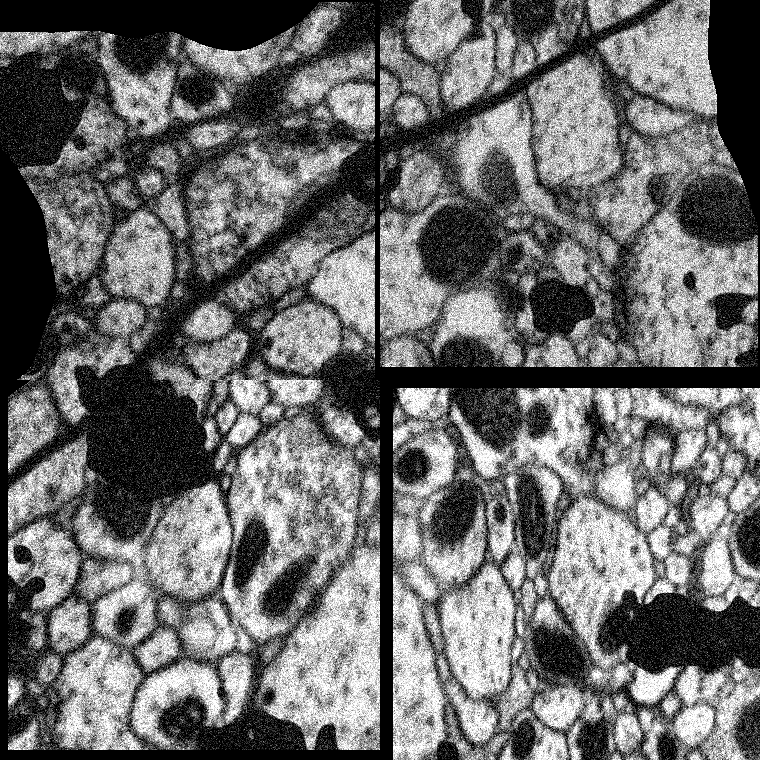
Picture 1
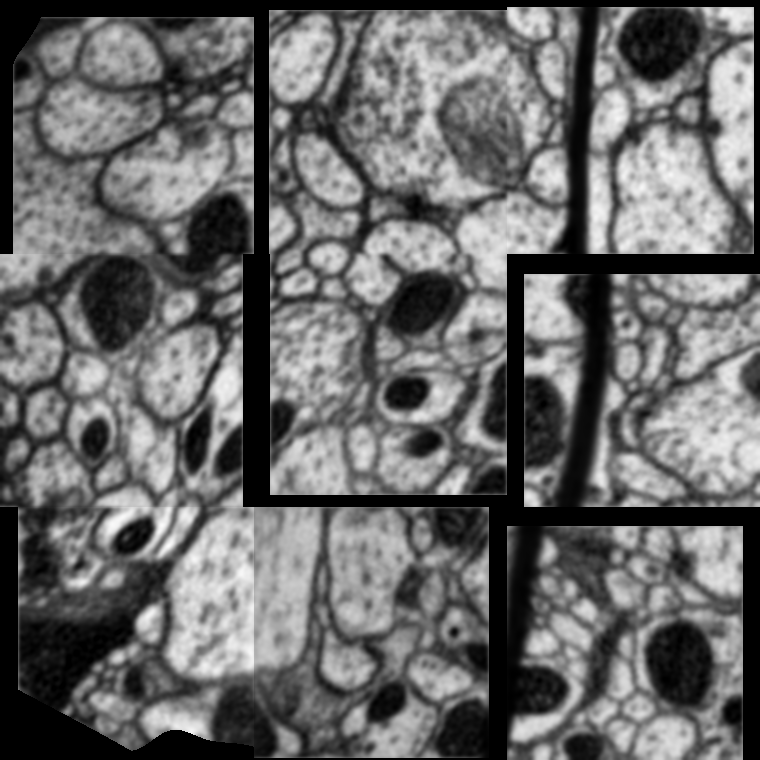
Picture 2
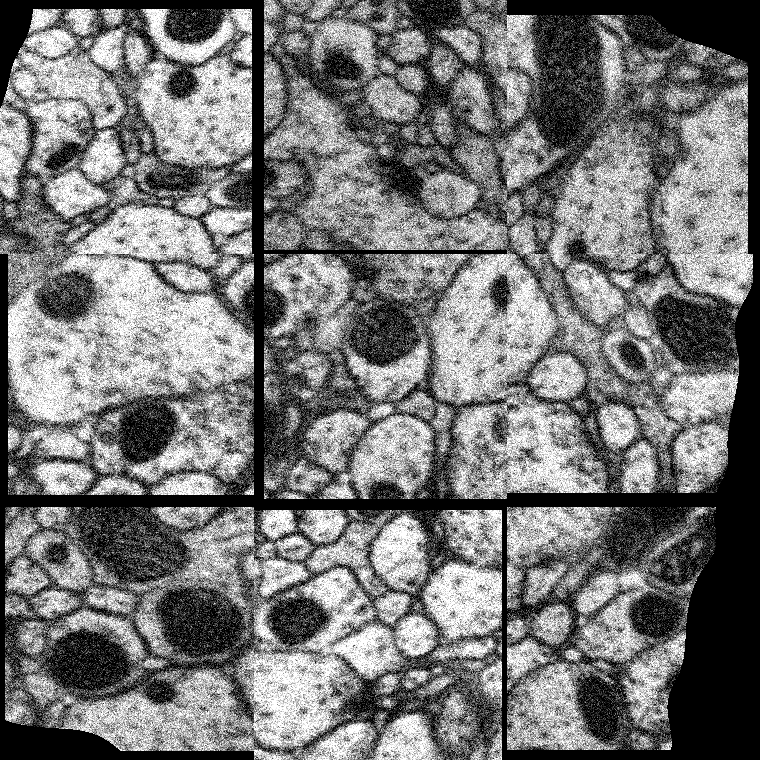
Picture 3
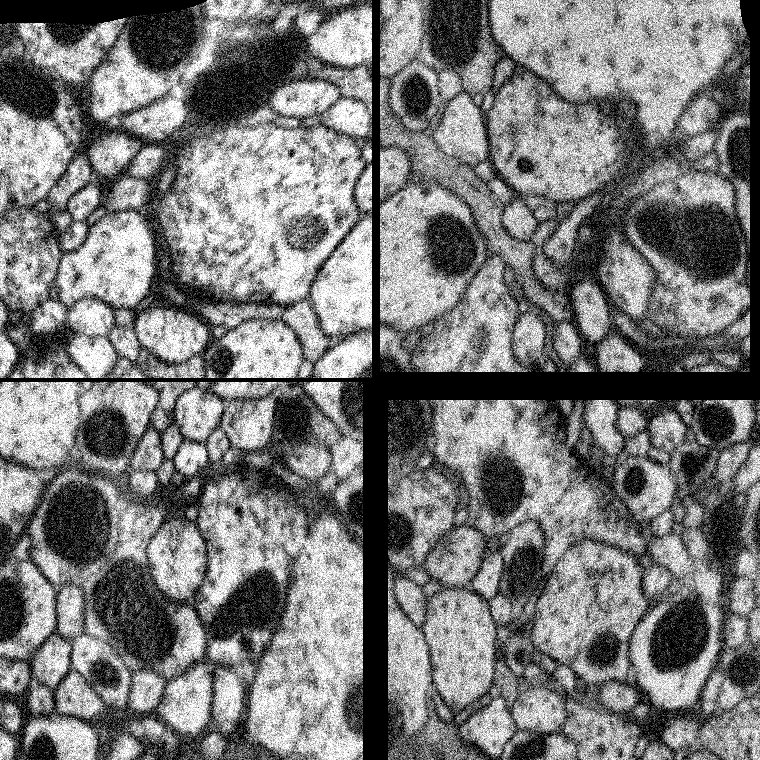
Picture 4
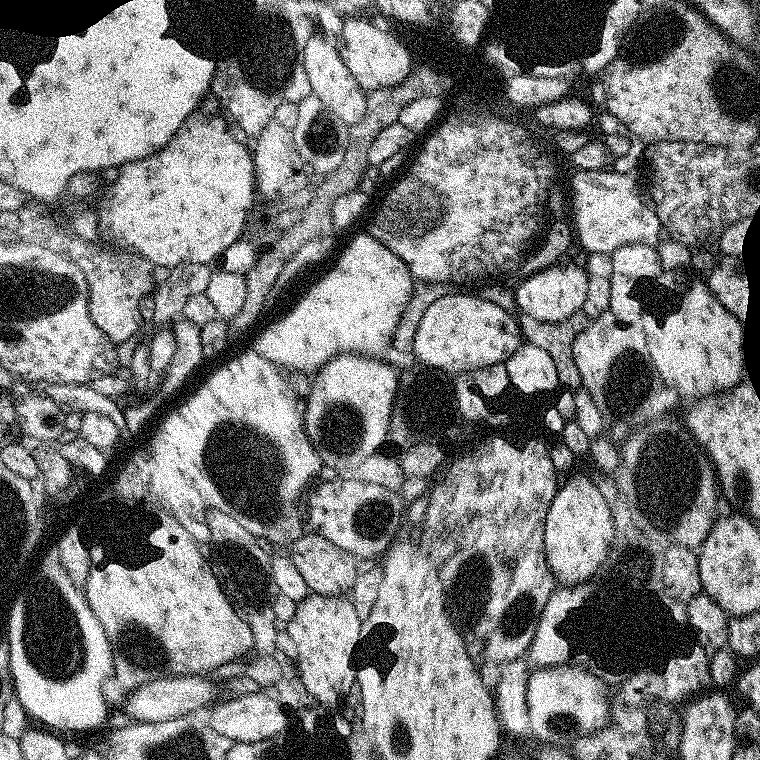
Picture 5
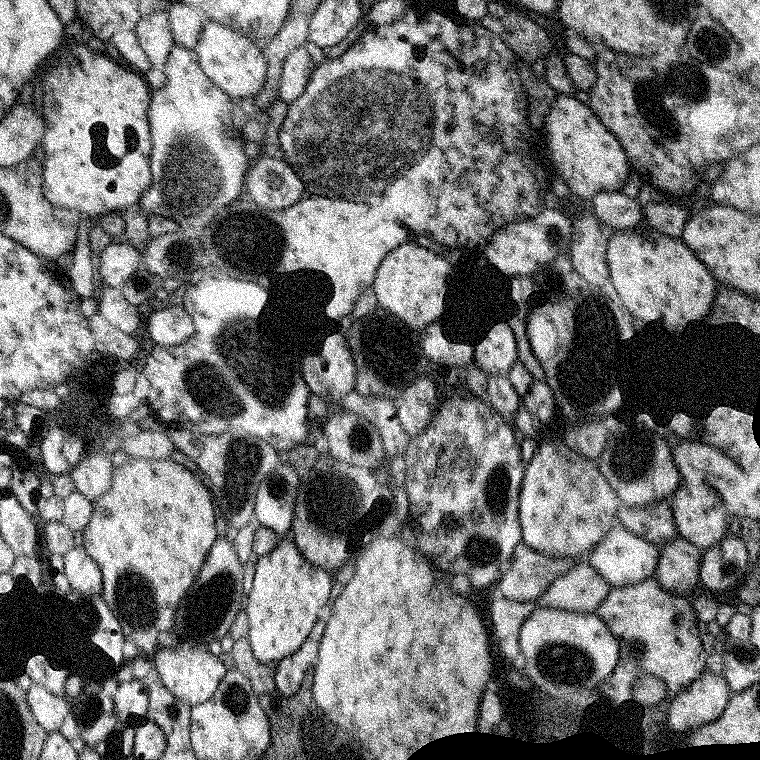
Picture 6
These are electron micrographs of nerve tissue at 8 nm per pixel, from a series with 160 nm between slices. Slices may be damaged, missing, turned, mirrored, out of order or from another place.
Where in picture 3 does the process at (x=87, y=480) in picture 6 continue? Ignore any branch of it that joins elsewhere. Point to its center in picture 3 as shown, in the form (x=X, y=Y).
(x=341, y=49)

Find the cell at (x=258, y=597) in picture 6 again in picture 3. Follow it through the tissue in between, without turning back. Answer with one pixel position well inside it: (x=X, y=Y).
(x=146, y=243)

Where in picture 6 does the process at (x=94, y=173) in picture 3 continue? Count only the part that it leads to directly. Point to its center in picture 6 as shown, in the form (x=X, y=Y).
(x=195, y=677)

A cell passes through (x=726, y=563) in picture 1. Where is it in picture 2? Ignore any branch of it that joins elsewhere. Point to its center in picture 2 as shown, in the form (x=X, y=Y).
(x=620, y=682)

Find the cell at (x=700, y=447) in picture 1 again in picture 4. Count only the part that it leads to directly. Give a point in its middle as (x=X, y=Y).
(x=665, y=430)

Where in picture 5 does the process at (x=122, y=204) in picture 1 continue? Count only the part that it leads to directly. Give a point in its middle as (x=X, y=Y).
(x=594, y=156)

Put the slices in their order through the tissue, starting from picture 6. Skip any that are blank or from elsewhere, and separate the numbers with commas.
6, 1, 2, 5, 4, 3

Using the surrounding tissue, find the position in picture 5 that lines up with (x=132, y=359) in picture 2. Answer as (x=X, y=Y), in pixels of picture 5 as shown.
(x=631, y=548)

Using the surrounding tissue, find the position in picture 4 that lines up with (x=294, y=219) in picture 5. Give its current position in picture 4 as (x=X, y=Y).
(x=450, y=170)

